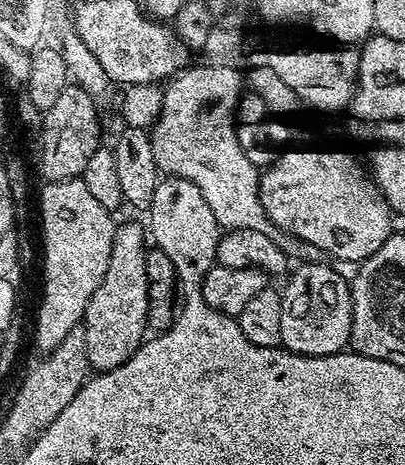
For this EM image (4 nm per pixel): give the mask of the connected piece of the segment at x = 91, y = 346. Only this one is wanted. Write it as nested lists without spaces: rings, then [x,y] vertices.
[[[135,222],[116,225],[113,236],[113,252],[109,252],[109,268],[105,268],[105,277],[97,284],[97,292],[89,300],[89,308],[85,308],[82,325],[85,328],[85,344],[87,345],[87,365],[92,371],[112,370],[145,341],[147,330],[147,277],[145,276],[145,256],[149,242],[145,230]]]

